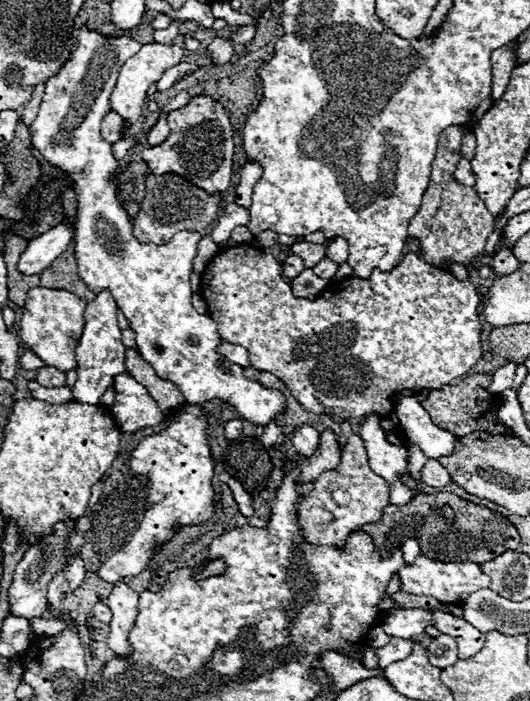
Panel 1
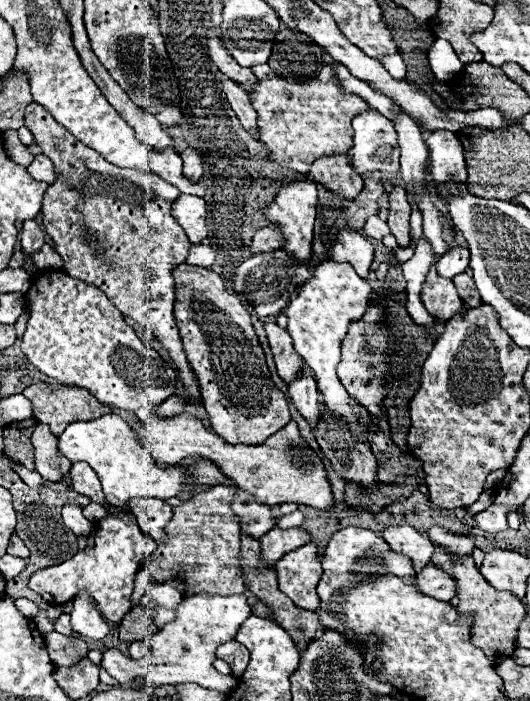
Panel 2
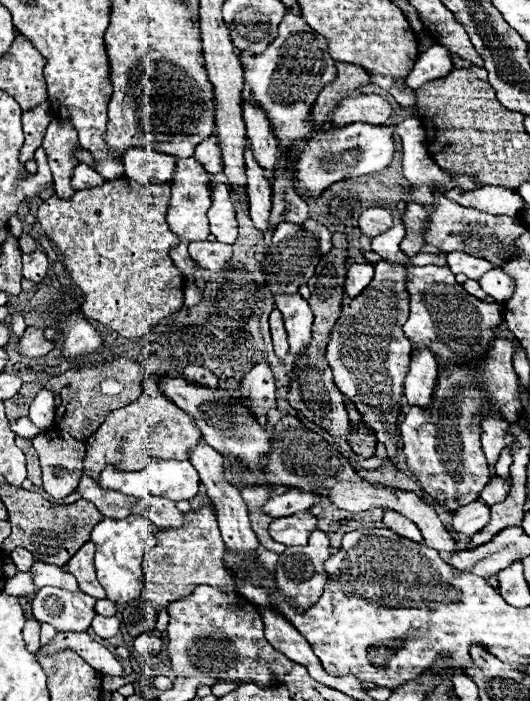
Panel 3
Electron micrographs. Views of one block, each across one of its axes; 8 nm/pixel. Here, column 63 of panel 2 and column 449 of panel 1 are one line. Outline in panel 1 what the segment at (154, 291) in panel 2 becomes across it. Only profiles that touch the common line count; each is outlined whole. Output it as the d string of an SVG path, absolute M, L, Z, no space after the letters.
M450 126L442 132L438 138L436 158L432 164L432 176L428 190L424 192L420 210L410 222L408 236L416 236L420 242L420 248L424 250L424 260L434 268L446 268L444 260L452 262L464 262L470 266L470 262L482 254L484 244L494 230L494 218L488 212L486 204L478 198L474 188L468 188L464 184L458 184L452 176L454 166L458 164L462 138L468 134L468 128L464 126Z

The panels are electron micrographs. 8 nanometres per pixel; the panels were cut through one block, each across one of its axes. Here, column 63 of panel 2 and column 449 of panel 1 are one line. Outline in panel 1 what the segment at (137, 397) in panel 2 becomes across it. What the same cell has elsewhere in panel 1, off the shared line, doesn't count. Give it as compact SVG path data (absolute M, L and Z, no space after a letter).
M236 244L236 246L228 246L228 248L218 250L218 254L210 260L210 264L206 266L206 270L202 274L202 288L200 290L202 290L202 298L208 306L208 316L218 324L220 338L224 342L244 346L248 350L248 358L250 358L252 368L274 374L278 380L282 380L288 386L288 390L296 396L296 400L308 412L314 412L314 414L332 414L332 416L338 416L342 420L362 418L370 412L378 412L380 416L390 416L394 412L398 400L402 400L404 396L414 396L422 388L434 390L434 388L442 388L442 386L450 384L454 378L464 376L482 356L482 344L480 344L482 322L480 322L480 316L478 316L478 304L480 304L478 290L474 288L474 284L470 280L456 280L448 270L432 268L422 258L418 258L414 252L408 252L398 262L398 266L390 272L374 270L370 280L360 280L356 276L342 278L340 282L336 282L336 288L328 286L324 290L324 296L310 302L310 300L304 300L304 298L296 298L292 294L292 286L284 280L282 268L272 254L266 254L264 250L260 250L252 244Z

